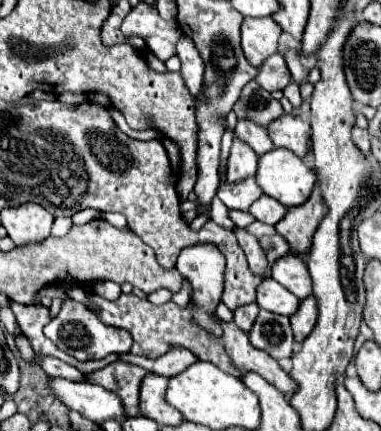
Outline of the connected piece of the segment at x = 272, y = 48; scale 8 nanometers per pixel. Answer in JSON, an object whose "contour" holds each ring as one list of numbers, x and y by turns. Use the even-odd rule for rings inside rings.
{"contour":[[245,18,241,26,241,48,249,64,259,68,263,60,277,52,281,28,273,18]]}

